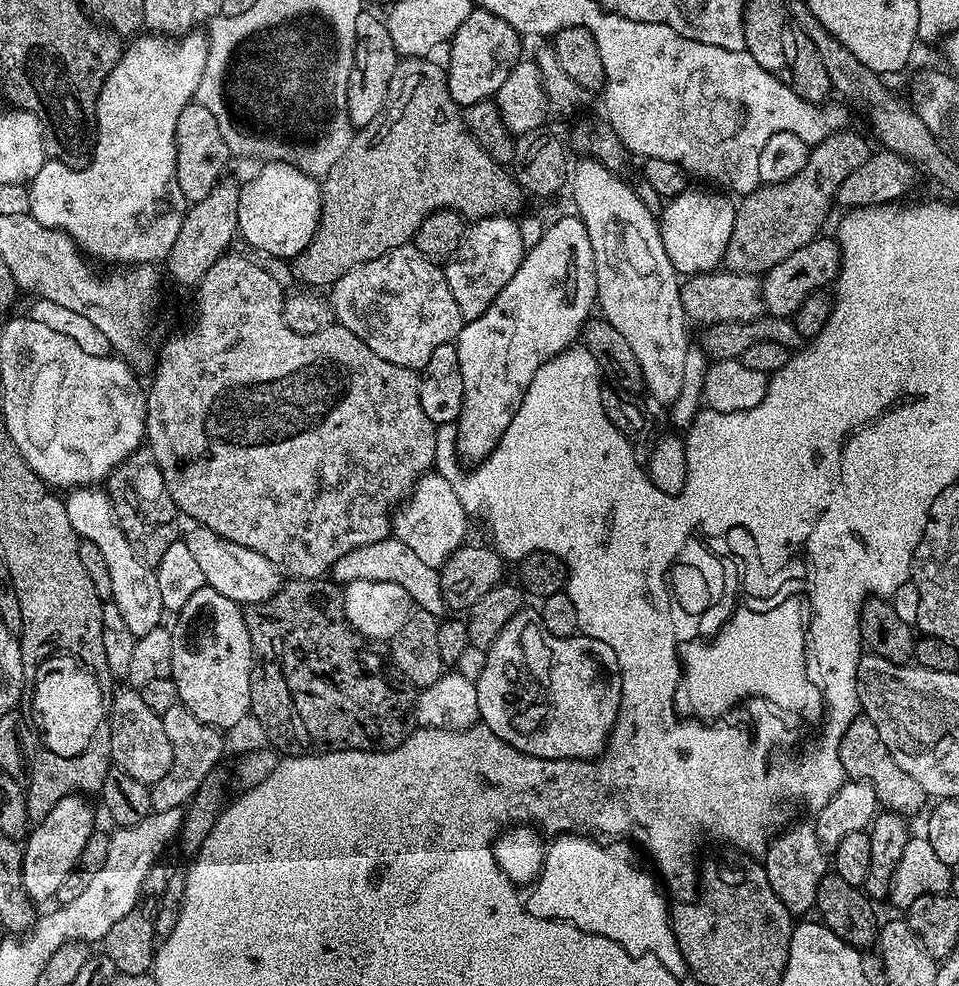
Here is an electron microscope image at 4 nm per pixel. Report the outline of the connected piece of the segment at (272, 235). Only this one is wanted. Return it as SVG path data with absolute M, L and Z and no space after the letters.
M276 162L264 169L240 189L238 198L238 232L252 248L257 248L268 258L295 258L310 246L320 221L320 184L305 172L299 172L292 164Z

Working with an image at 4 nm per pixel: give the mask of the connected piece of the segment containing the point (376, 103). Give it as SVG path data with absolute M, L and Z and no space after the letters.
M361 10L358 22L354 26L356 35L356 61L352 64L352 73L348 83L348 123L359 130L374 122L384 108L388 97L390 78L394 78L394 70L398 63L398 53L394 42L390 39L390 30L383 19L374 13Z

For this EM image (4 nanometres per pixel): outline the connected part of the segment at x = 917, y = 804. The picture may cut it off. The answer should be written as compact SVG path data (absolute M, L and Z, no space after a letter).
M863 714L850 722L850 726L846 726L846 734L842 734L838 768L845 772L845 777L866 780L872 784L877 805L881 809L896 812L905 818L912 818L915 812L925 811L926 793L922 786L918 786L918 782L914 782L914 778L910 778L910 774L906 774L906 770L902 770L898 762L894 762L894 754L886 750L886 742L882 742L874 722L870 722Z

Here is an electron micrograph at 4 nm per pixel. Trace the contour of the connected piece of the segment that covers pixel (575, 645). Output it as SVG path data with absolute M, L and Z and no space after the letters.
M535 607L521 608L487 649L486 664L478 681L478 710L484 727L502 738L514 750L547 760L590 760L605 751L606 741L620 712L622 678L620 659L610 650L608 641L583 634L567 640L547 632L540 624Z

